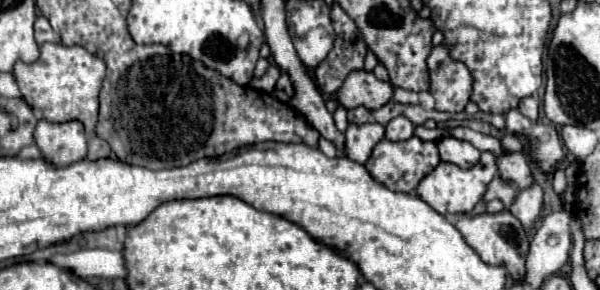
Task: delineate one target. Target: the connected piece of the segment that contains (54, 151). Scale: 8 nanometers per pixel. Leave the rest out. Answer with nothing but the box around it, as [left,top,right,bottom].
[35,119,87,165]

